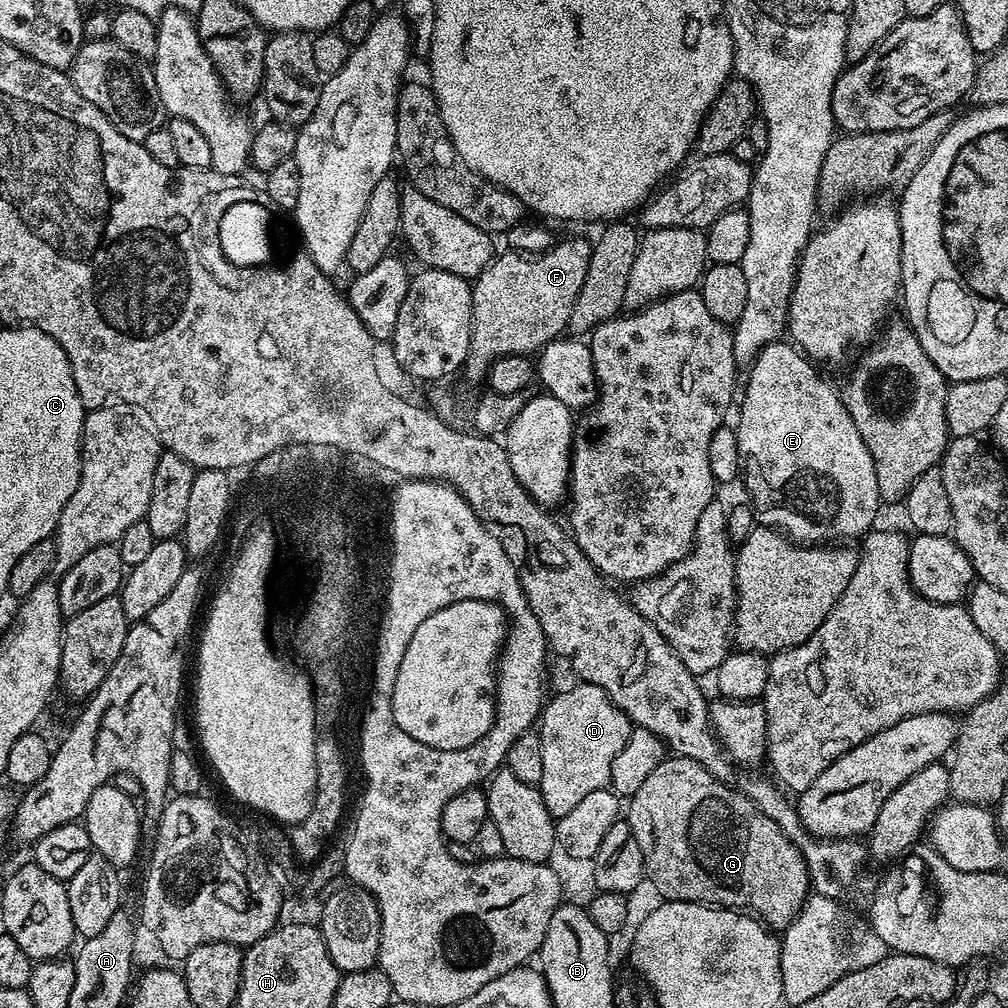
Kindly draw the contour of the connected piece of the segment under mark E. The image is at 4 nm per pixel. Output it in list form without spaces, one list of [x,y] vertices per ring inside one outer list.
[[[777,342],[766,346],[756,355],[747,369],[748,385],[745,388],[743,385],[742,388],[744,401],[740,404],[740,421],[734,424],[742,481],[744,480],[744,488],[748,491],[753,506],[756,507],[755,523],[765,528],[775,528],[776,531],[783,532],[789,540],[795,540],[797,544],[805,546],[824,546],[829,542],[852,542],[855,536],[863,537],[873,527],[875,514],[882,505],[878,490],[878,474],[874,474],[876,465],[874,458],[870,458],[870,450],[866,450],[866,442],[862,442],[862,434],[858,434],[858,426],[854,426],[854,420],[850,418],[843,400],[840,399],[839,391],[835,387],[832,389],[816,371],[818,371],[817,365],[791,343]]]

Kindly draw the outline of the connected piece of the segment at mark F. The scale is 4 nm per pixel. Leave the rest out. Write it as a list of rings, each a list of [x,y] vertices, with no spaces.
[[[564,240],[561,244],[560,241],[553,243],[552,248],[540,256],[525,256],[508,250],[505,251],[505,256],[497,255],[492,263],[487,264],[472,284],[472,333],[462,376],[468,380],[483,381],[492,363],[498,358],[536,354],[545,344],[557,339],[569,327],[574,302],[577,301],[583,279],[586,278],[592,247],[589,241]]]

